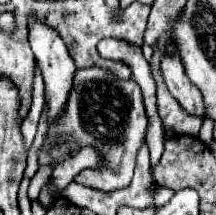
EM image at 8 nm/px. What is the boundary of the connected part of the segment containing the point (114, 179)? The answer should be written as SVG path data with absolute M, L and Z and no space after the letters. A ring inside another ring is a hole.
M92 66L86 70L76 70L76 78L68 94L68 106L64 106L60 120L56 118L50 122L48 140L58 144L64 152L92 146L102 156L104 166L82 170L76 176L76 182L94 190L112 192L130 184L136 154L146 138L146 124L148 120L138 84L132 78L120 80L114 74L108 74L108 70Z

